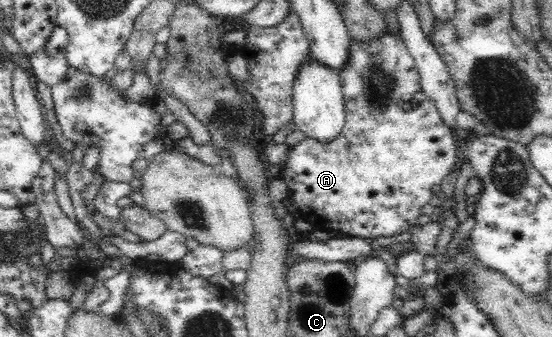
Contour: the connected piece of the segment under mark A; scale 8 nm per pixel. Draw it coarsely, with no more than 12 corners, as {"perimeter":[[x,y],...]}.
{"perimeter":[[400,33],[349,41],[346,107],[280,171],[313,231],[418,224],[459,162]]}

